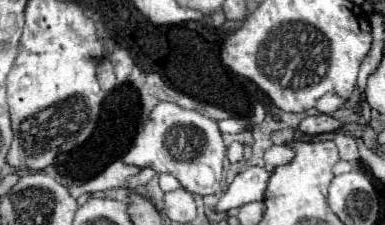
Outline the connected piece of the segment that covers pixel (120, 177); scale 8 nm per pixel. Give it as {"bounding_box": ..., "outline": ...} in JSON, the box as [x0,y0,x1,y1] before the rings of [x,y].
{"bounding_box":[68,161,140,198],"outline":[[[114,161],[112,165],[108,165],[100,175],[96,175],[94,179],[84,183],[80,181],[73,182],[68,186],[70,194],[74,198],[79,198],[86,193],[96,193],[96,191],[106,191],[112,187],[122,187],[132,175],[140,173],[140,167],[136,165],[124,165],[122,161]]]}

